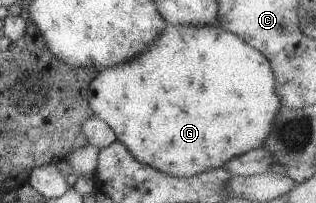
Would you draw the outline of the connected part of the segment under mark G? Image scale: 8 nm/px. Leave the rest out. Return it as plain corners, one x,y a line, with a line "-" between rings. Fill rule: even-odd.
168,23
145,52
142,51
123,64
97,71
88,86
87,102
93,111
93,115
104,121
112,129
117,140
122,143
136,161
166,175
185,178
214,168
222,168
230,158
262,147
271,131
274,116
282,106
275,92
275,79
269,61
253,47
244,43
240,36
231,34
214,25
182,26

